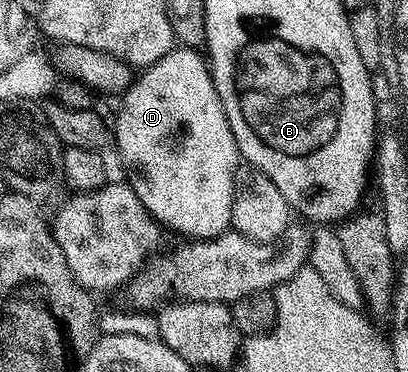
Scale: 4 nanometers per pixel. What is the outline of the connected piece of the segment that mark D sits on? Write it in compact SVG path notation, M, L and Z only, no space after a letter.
M173 47L171 52L167 52L161 60L143 69L133 79L131 86L128 87L127 92L123 93L121 100L124 101L120 104L120 113L116 116L116 124L114 120L114 148L120 151L120 160L124 163L125 170L128 171L127 183L132 185L134 194L138 194L142 206L146 206L148 213L165 229L173 228L174 231L181 232L184 238L215 240L216 237L229 231L232 222L230 206L232 205L232 195L234 194L234 178L242 157L236 148L234 134L230 130L230 122L226 118L226 110L222 110L222 102L218 98L218 90L212 81L212 74L205 57L195 48Z

